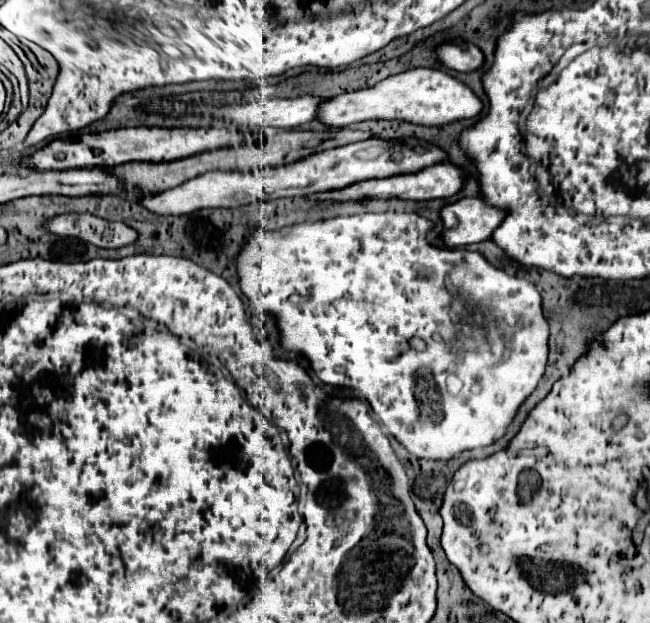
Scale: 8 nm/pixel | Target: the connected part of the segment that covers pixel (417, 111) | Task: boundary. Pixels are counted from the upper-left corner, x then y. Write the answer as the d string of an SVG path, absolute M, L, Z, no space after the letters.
M412 68L402 74L388 76L372 88L348 92L330 98L322 104L318 120L330 128L346 128L362 120L404 120L422 126L444 126L460 120L474 118L482 112L484 102L474 94L474 90L462 80L434 68Z

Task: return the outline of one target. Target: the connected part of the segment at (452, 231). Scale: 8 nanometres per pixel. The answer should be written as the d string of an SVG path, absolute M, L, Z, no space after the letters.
M462 198L442 208L440 216L446 226L444 244L454 248L490 240L494 228L506 218L506 210L494 208L482 198Z

